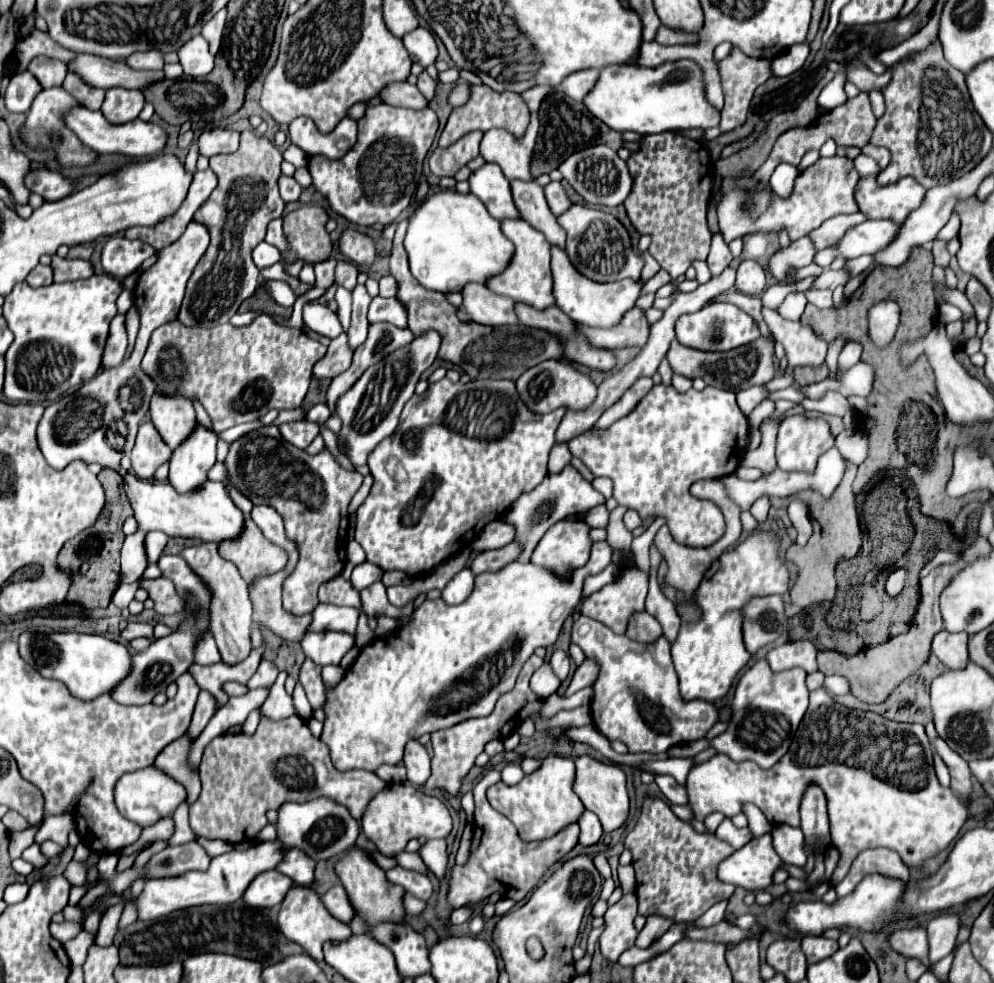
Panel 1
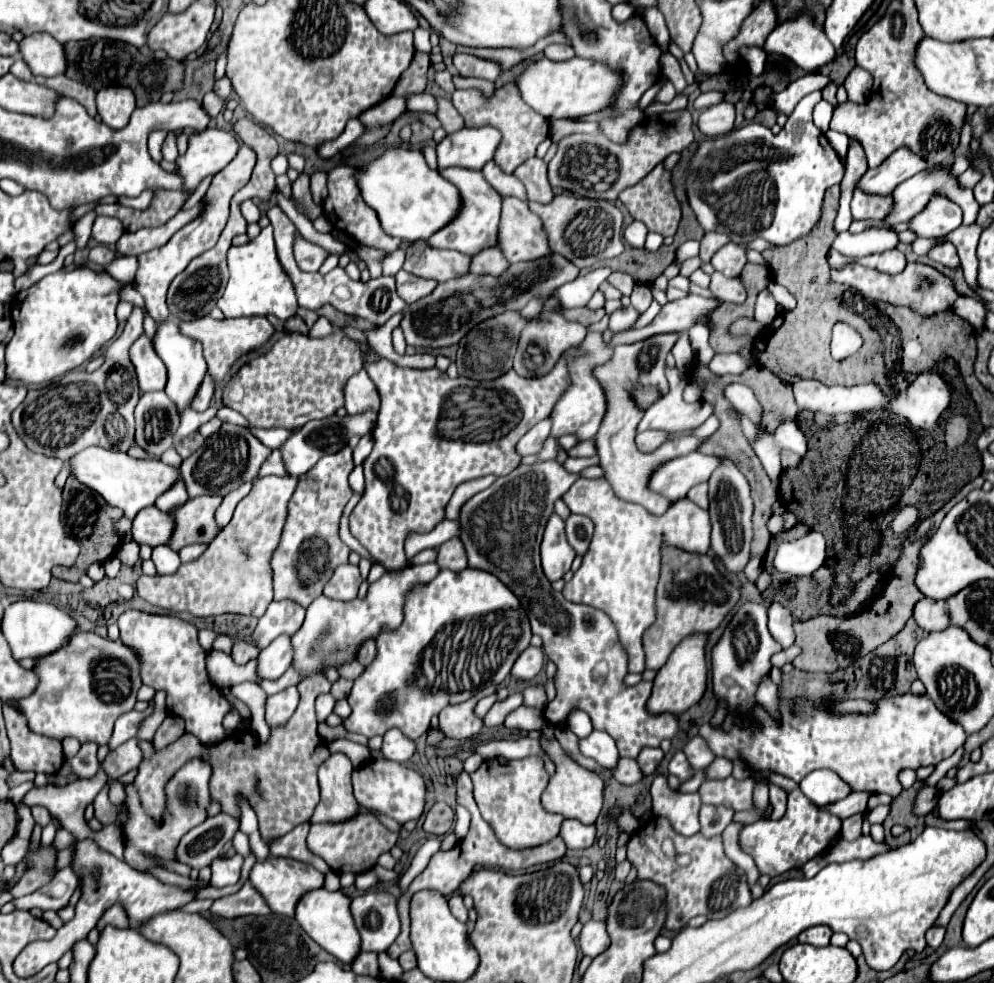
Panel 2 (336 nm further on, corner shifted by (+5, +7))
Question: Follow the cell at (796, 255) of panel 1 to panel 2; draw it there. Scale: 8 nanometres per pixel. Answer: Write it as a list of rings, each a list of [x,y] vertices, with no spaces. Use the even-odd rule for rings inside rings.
[[[899,148],[889,156],[881,166],[867,170],[855,184],[857,190],[869,196],[889,196],[897,184],[905,182],[907,178],[919,174],[927,168],[927,162],[921,156],[909,152],[907,148]]]

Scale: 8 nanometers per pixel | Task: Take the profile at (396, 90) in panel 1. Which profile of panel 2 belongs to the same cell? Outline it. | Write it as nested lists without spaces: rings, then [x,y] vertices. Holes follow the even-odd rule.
[[[455,54],[453,66],[457,68],[459,76],[463,78],[483,78],[483,80],[495,82],[497,76],[501,74],[501,68],[497,64],[469,56],[469,54]]]

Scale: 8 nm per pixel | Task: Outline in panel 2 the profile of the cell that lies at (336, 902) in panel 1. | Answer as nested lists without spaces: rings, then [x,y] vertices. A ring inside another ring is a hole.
[[[369,890],[353,898],[351,914],[361,934],[363,952],[387,952],[401,934],[397,898],[389,892]]]

